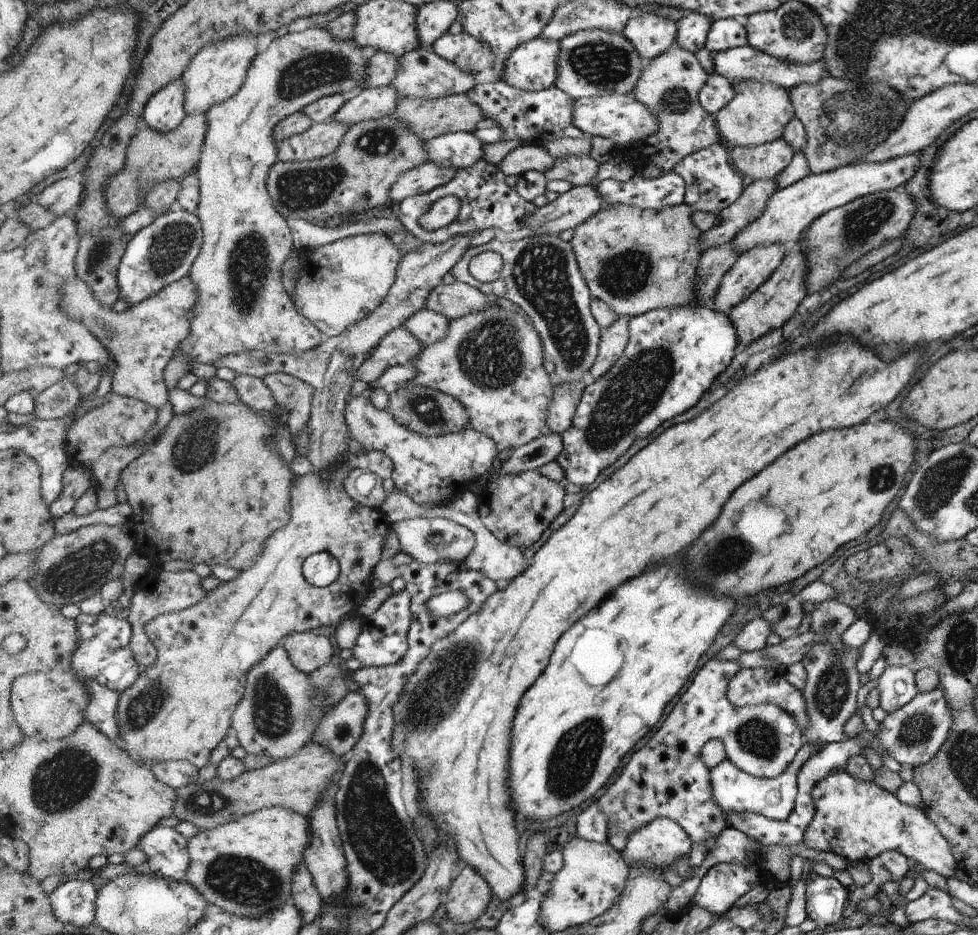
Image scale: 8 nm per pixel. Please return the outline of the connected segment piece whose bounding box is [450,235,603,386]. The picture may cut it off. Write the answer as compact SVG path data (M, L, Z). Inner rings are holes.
M553 235L531 236L510 242L492 239L490 243L468 248L461 260L450 269L450 273L455 282L469 284L486 296L512 301L530 318L541 335L546 356L555 366L552 386L564 382L586 382L600 352L603 331L592 313L592 291L581 273L570 242ZM486 251L494 251L503 258L500 276L491 283L474 279L468 271L473 258Z

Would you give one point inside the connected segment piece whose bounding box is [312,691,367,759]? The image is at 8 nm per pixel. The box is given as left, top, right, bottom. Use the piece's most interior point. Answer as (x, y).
(339, 729)

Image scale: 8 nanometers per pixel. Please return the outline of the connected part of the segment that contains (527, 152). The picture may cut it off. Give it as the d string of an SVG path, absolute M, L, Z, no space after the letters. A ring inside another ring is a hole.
M541 144L519 146L509 152L499 163L506 176L519 176L526 171L545 172L552 170L555 159Z

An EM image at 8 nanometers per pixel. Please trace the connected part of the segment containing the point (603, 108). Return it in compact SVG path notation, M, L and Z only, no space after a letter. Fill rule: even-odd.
M606 93L597 97L582 97L576 100L576 108L573 110L573 124L583 133L590 137L610 138L617 146L645 140L651 134L657 133L661 128L657 118L650 108L634 100L629 94Z

